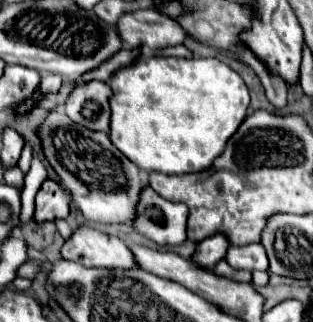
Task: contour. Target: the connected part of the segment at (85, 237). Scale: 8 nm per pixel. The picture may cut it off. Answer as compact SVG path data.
M78 227L64 243L60 253L64 259L82 263L86 267L138 269L136 257L132 257L130 247L122 239L104 235L90 227Z

